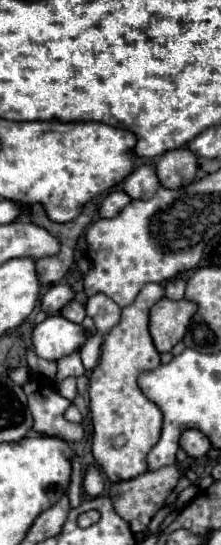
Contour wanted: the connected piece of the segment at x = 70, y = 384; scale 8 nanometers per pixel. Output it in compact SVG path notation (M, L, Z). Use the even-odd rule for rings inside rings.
M66 377L62 381L56 381L56 391L66 397L66 399L74 399L76 397L76 379L74 377Z

